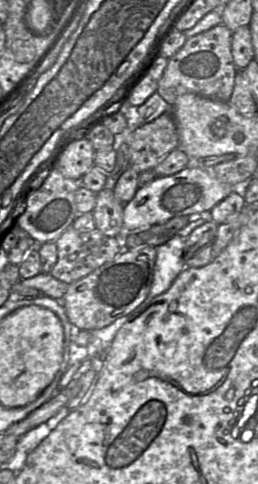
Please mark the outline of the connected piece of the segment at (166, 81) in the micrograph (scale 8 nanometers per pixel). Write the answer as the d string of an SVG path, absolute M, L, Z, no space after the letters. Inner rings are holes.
M224 24L187 38L183 46L169 58L157 92L171 106L178 96L195 93L214 101L229 102L237 67L231 53L232 31Z

